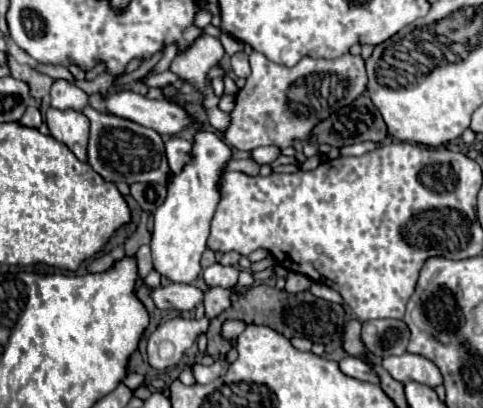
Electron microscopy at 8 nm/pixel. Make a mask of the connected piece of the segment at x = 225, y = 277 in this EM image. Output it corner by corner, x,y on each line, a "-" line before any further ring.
214,263
214,265
204,269
204,281
210,287
216,287
216,285
218,287
234,287
238,281
238,269

